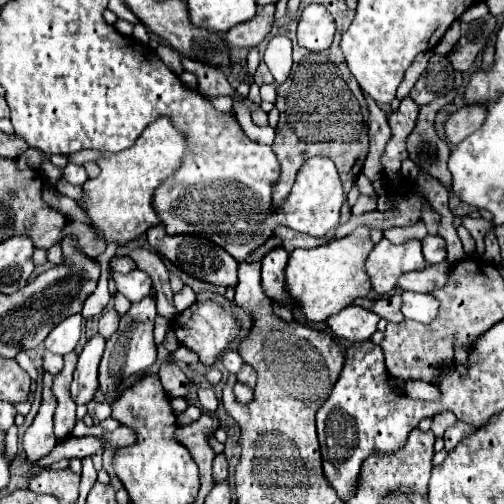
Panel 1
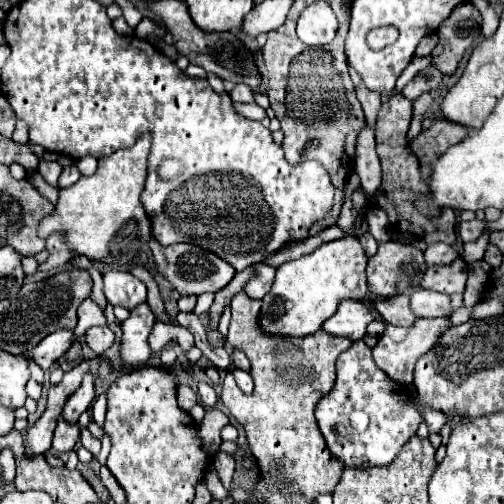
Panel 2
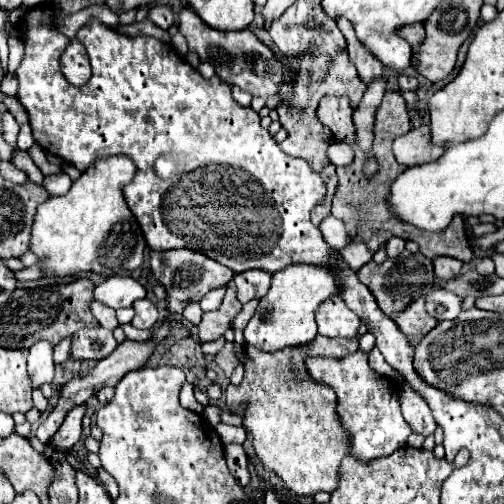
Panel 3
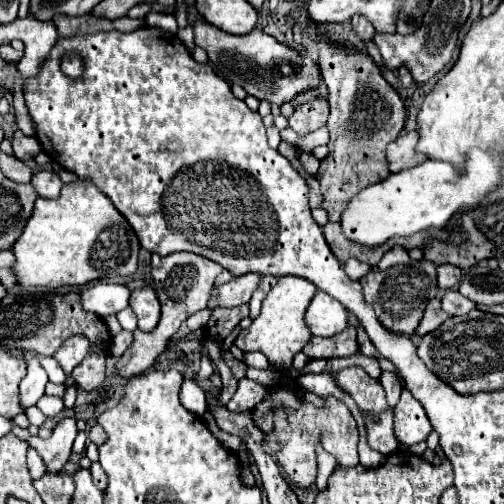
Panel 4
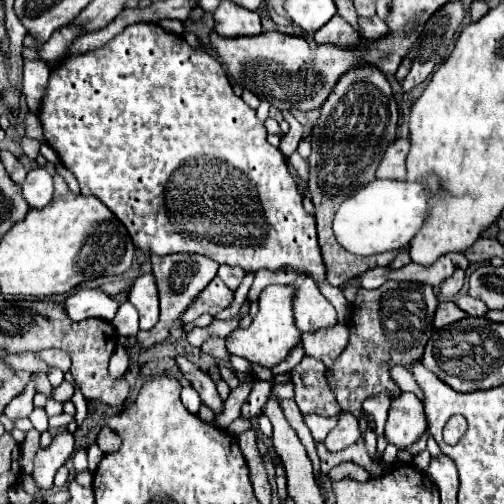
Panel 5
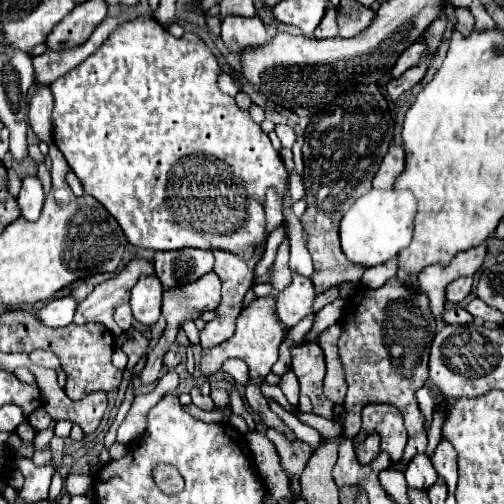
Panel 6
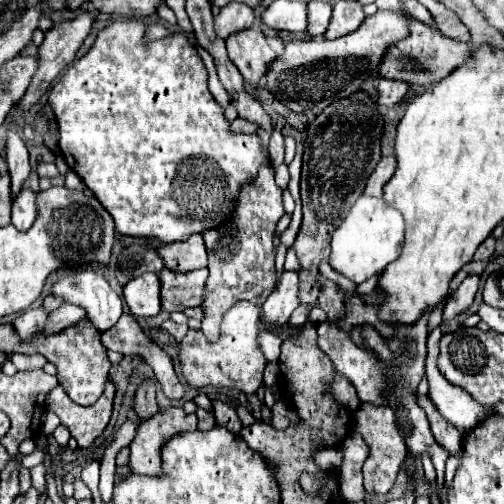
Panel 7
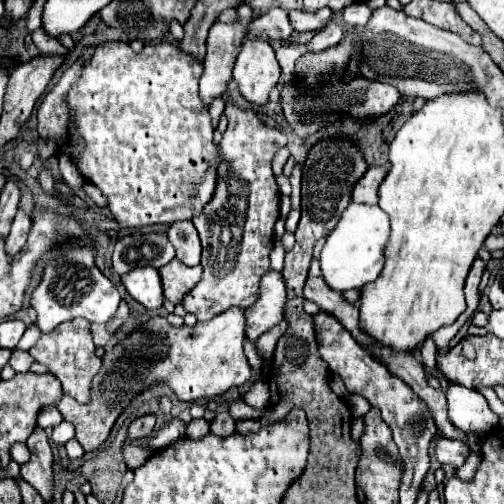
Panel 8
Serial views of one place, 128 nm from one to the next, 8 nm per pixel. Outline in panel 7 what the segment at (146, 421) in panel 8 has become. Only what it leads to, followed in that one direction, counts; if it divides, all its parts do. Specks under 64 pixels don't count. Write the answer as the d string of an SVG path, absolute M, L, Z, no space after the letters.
M144 382L138 392L136 392L136 398L134 398L134 412L140 420L148 420L154 416L154 412L158 410L158 404L156 404L156 388L154 388L154 382Z

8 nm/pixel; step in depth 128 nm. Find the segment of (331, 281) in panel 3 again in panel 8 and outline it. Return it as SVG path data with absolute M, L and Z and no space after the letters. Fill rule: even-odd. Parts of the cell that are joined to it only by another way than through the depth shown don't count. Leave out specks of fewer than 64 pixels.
M230 308L228 312L222 312L220 316L206 320L206 322L198 322L196 326L188 328L188 326L170 326L166 322L166 318L162 316L154 316L148 322L136 326L130 336L122 342L118 342L116 346L112 346L110 350L106 350L106 354L102 356L102 368L96 374L96 380L92 380L92 398L88 404L80 404L70 396L62 396L62 400L58 402L58 412L62 414L62 418L70 424L74 424L76 428L76 440L80 442L80 446L86 452L96 450L98 446L104 444L104 440L108 438L114 422L118 420L118 416L128 408L130 400L140 394L142 390L150 388L152 384L168 384L172 388L172 392L176 394L178 400L182 402L192 402L192 400L200 400L200 398L214 398L214 396L222 396L228 388L232 386L242 386L250 380L250 364L242 352L244 346L244 310L240 308ZM132 370L132 390L128 386L128 372Z

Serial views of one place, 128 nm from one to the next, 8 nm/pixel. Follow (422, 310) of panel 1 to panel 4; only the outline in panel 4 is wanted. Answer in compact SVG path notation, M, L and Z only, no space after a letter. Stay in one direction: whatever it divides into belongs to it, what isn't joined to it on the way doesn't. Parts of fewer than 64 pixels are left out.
M448 290L440 302L442 302L442 310L448 312L450 316L464 316L476 308L476 304L468 298L460 296L458 290Z

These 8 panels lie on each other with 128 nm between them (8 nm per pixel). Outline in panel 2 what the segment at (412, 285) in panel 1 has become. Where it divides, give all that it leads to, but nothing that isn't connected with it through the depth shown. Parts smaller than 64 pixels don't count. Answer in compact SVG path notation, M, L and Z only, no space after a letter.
M458 258L450 266L430 266L422 278L420 288L436 290L444 294L462 294L466 290L468 264Z

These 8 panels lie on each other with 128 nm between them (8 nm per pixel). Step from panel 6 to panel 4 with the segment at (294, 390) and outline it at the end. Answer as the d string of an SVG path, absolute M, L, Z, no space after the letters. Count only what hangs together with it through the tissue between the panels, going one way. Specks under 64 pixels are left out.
M242 378L238 382L238 390L234 392L234 396L230 398L230 402L226 404L226 408L230 412L244 412L244 410L252 410L260 400L264 400L264 392L268 392L266 386L254 382L254 380L248 380L248 378Z

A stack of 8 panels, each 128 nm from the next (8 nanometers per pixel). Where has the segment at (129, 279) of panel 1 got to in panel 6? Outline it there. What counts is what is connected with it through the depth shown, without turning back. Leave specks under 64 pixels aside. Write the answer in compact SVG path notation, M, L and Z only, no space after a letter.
M70 296L56 298L56 300L50 300L44 308L40 308L36 312L36 318L48 328L68 326L68 324L72 324L76 306L78 306L78 302L74 298L70 298Z

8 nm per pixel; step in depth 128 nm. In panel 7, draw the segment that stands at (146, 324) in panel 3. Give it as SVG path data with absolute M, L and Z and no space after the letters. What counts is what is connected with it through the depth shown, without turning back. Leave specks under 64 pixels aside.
M146 272L124 286L124 298L134 316L156 316L160 312L160 280Z

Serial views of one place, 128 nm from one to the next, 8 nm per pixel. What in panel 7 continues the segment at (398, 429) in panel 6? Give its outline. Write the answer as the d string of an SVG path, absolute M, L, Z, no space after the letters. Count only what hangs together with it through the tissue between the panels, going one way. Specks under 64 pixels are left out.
M362 404L362 408L356 412L356 430L362 434L364 442L370 448L370 456L364 462L364 490L368 494L386 494L396 482L396 474L400 470L400 464L404 460L406 444L400 432L396 432L394 412L388 406L374 406L374 404Z

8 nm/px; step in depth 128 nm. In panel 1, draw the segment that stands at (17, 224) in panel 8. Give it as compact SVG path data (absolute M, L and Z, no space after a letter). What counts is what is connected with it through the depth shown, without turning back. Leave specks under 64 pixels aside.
M72 162L62 170L62 174L64 174L64 178L66 178L70 184L84 184L84 182L88 180L84 166L76 166L76 164L72 164Z

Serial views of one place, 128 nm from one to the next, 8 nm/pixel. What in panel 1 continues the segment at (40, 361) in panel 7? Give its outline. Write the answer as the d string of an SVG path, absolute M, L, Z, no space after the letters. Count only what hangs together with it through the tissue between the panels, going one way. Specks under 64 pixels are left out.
M106 308L106 312L100 316L100 326L98 326L98 334L108 340L114 332L116 332L116 324L118 324L118 314L114 312L114 308Z

